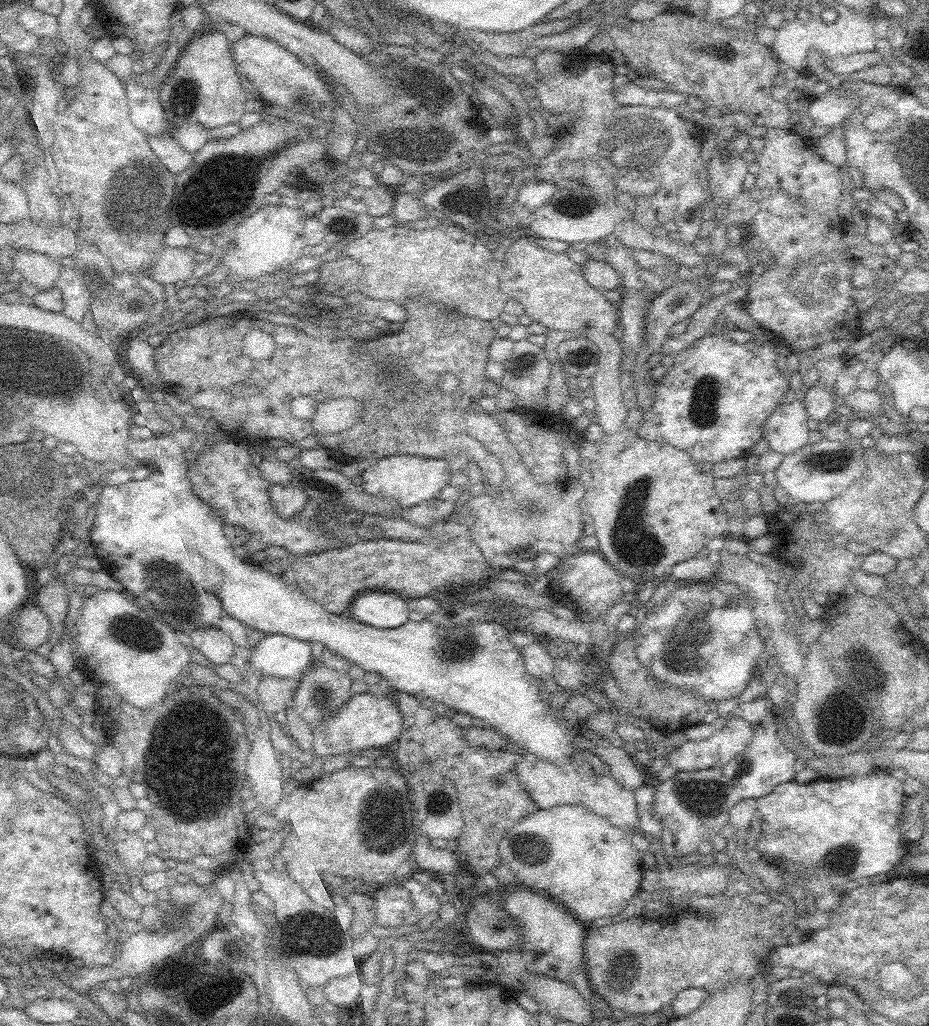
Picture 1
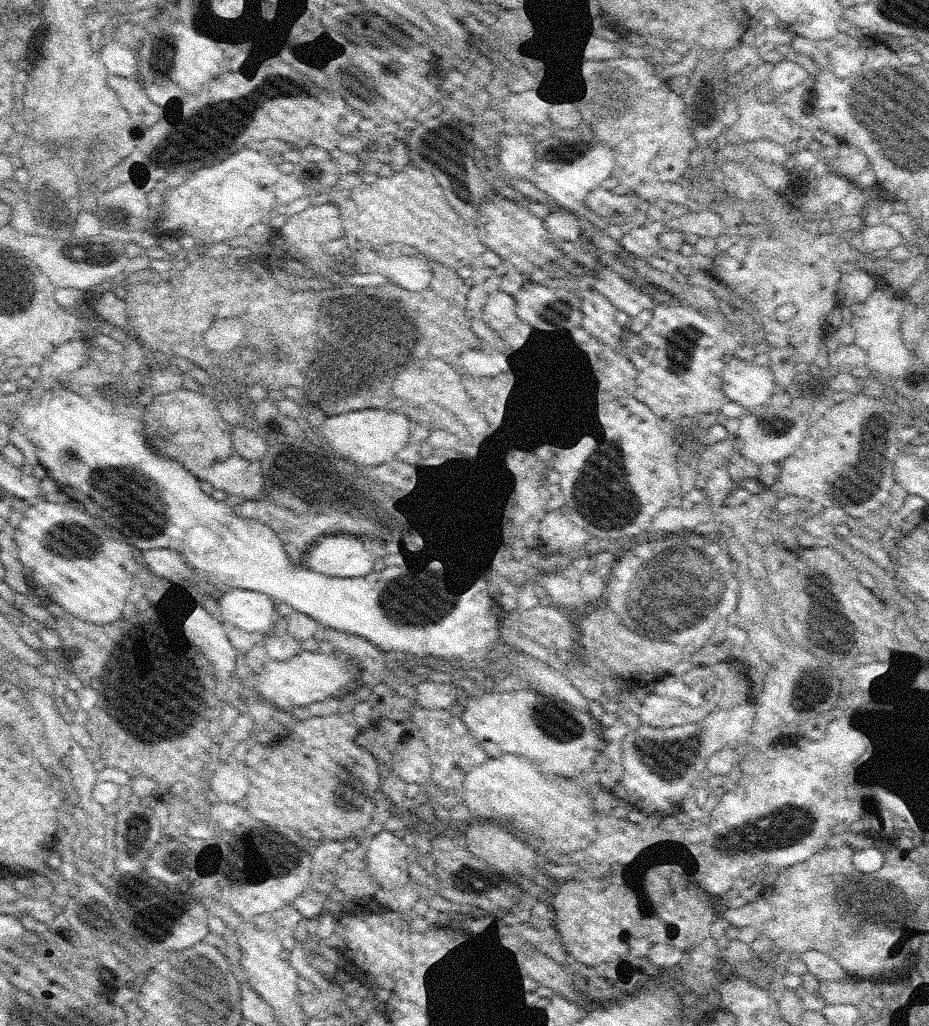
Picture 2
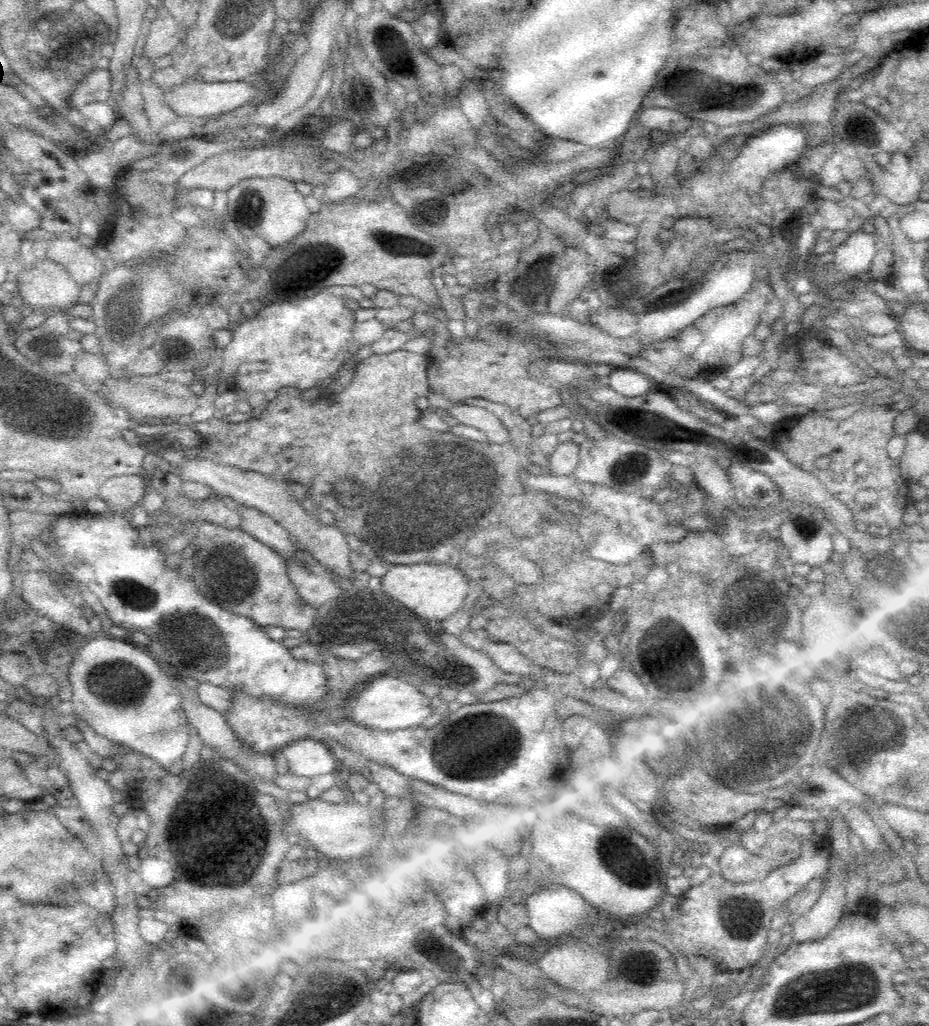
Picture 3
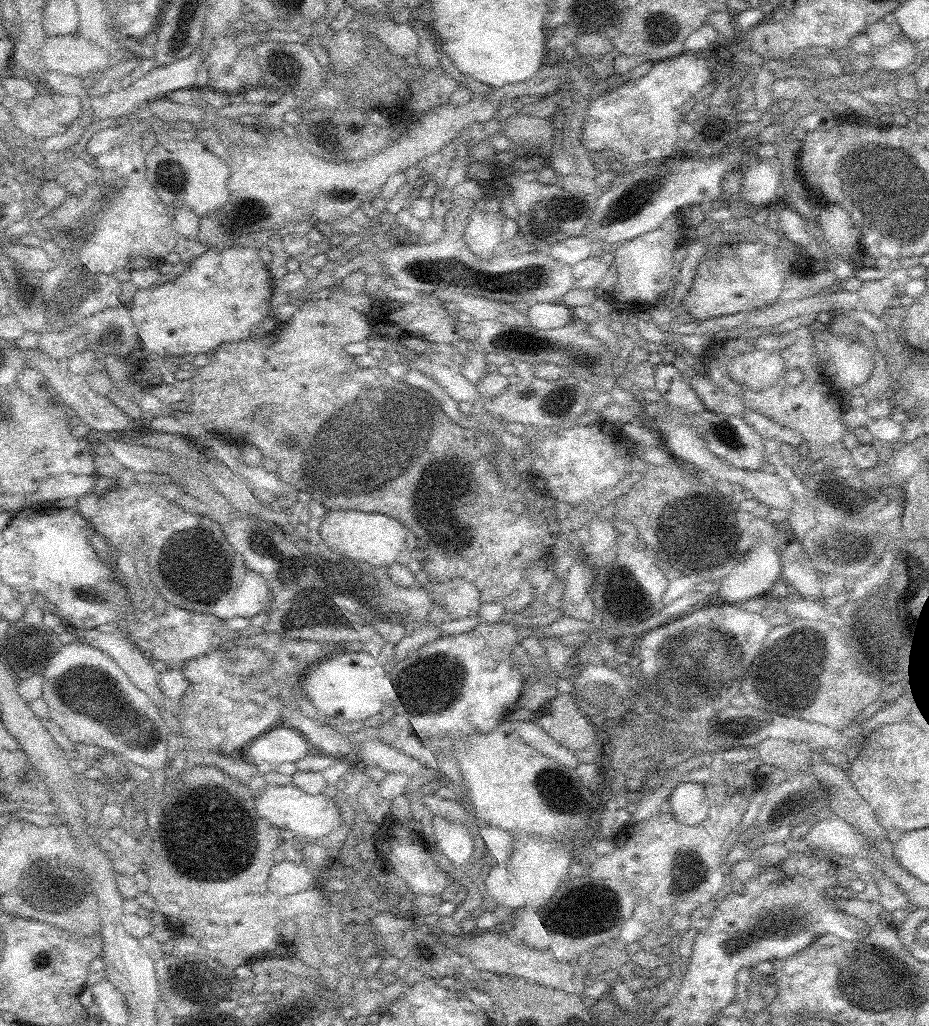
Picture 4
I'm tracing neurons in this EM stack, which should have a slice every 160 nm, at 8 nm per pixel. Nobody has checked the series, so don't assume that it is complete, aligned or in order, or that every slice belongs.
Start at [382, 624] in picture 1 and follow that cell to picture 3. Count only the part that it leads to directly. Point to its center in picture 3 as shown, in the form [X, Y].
[389, 704]

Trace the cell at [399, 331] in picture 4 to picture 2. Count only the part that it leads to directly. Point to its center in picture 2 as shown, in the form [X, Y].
[409, 207]

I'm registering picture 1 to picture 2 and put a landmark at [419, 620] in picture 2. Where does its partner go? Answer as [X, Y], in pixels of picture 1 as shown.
[449, 670]

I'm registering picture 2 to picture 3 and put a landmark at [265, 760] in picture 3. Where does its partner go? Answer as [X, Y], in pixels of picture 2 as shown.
[204, 620]

